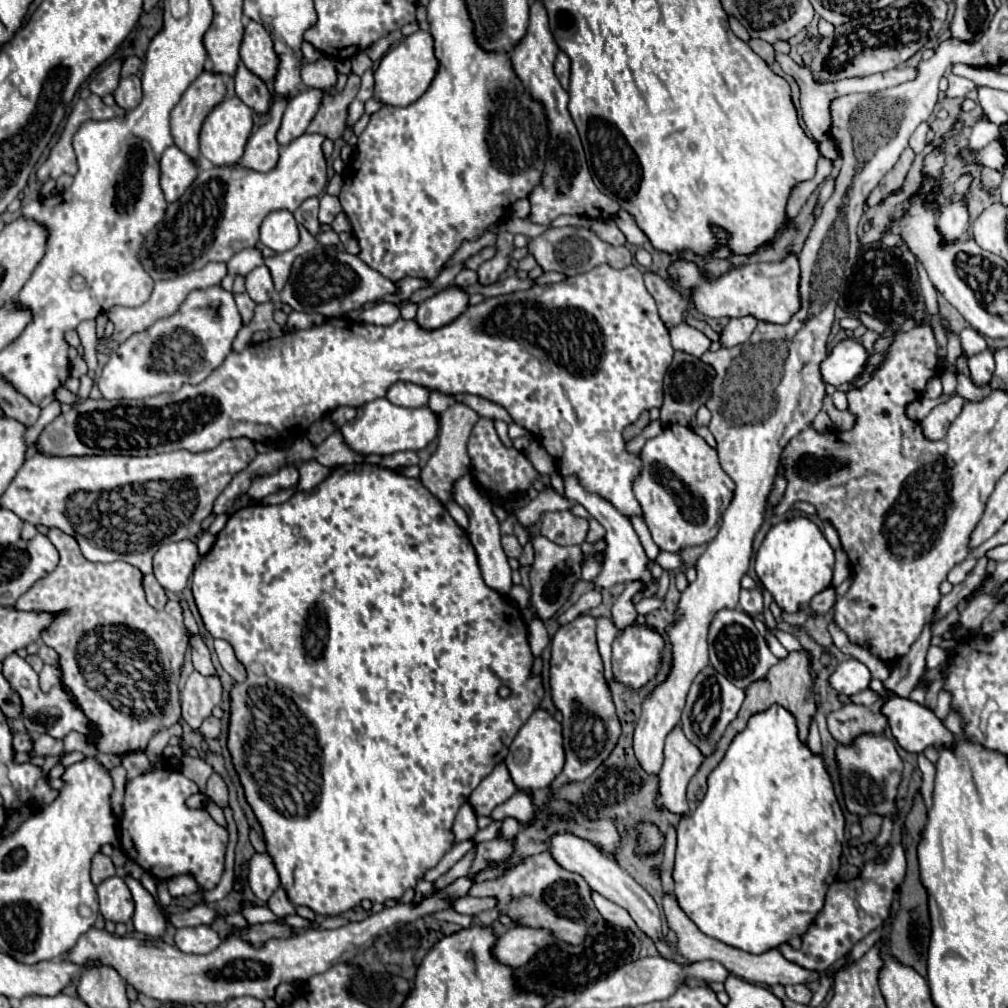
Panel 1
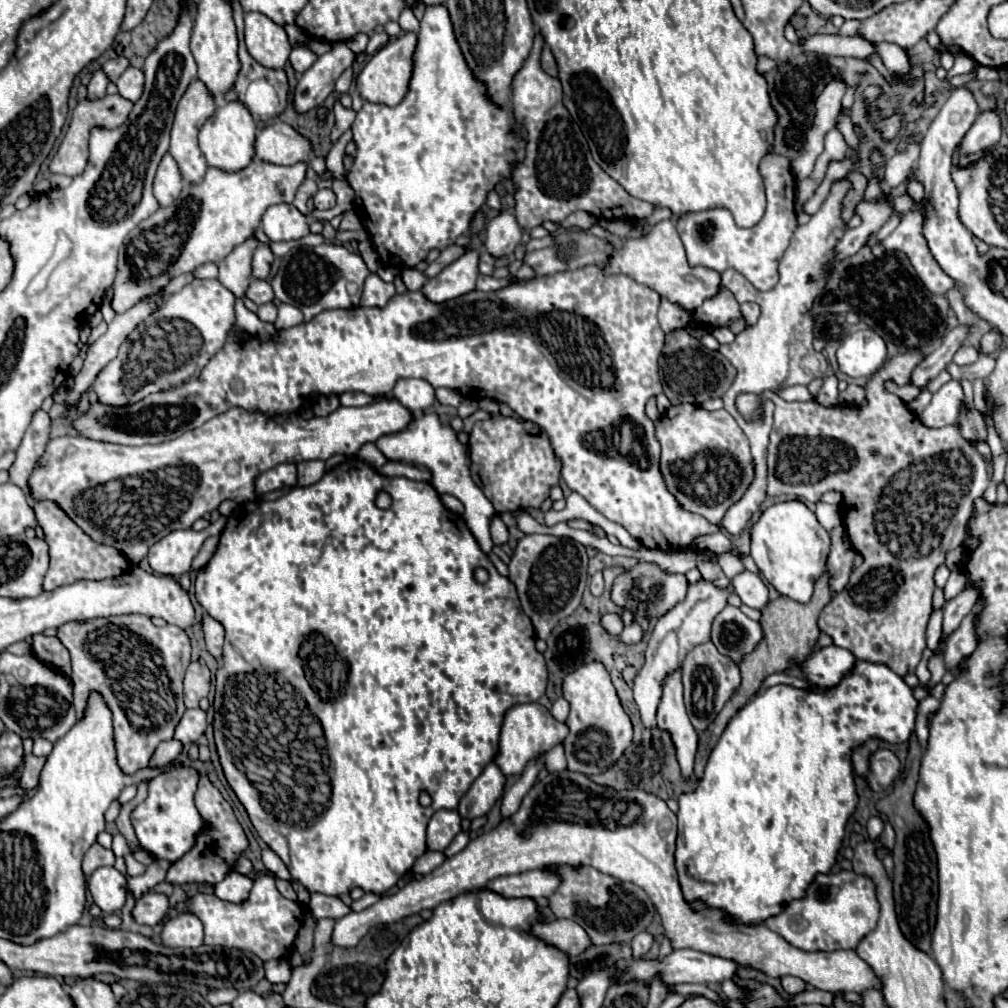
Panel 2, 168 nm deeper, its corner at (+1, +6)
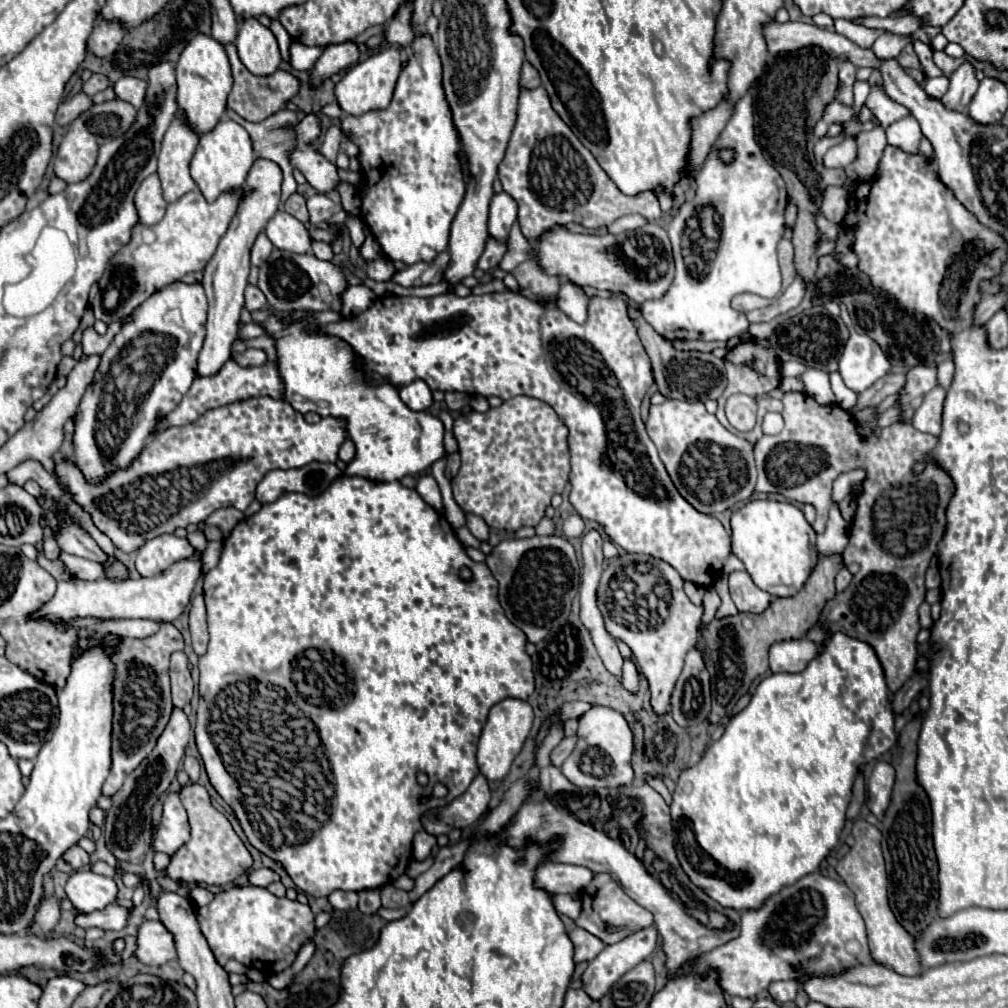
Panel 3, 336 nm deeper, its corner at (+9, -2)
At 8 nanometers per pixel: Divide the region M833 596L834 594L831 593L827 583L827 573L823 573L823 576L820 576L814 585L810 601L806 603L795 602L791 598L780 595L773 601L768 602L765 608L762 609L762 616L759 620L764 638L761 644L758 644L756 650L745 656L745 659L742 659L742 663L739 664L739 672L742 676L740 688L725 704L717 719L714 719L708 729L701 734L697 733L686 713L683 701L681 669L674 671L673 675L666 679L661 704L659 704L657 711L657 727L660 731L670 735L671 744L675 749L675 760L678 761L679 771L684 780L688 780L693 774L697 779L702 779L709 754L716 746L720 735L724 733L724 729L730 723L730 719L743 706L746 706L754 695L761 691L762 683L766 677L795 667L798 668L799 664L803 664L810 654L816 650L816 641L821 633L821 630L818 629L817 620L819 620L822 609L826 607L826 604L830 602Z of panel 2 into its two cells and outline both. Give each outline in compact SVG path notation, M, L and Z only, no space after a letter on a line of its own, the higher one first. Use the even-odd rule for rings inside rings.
M823 573L823 576L820 576L814 585L810 601L806 603L795 602L791 598L780 595L773 601L769 601L765 608L762 609L762 616L759 623L762 625L764 638L761 644L758 644L756 650L751 652L750 655L745 656L745 659L742 659L742 663L739 664L739 672L742 676L740 688L725 704L724 709L718 714L717 719L714 719L708 729L699 735L693 768L693 774L697 779L702 779L709 754L716 746L720 735L724 733L724 729L730 723L730 719L743 706L746 706L754 695L757 695L761 691L765 678L774 673L785 672L785 670L795 667L798 668L799 664L803 664L809 658L810 654L816 650L816 641L821 633L821 630L818 629L817 620L819 620L822 609L826 607L826 604L830 602L833 596L834 594L831 593L827 583L827 573Z
M681 669L674 671L664 683L663 696L657 711L657 727L670 735L681 777L688 780L693 775L700 734L692 726L686 713Z

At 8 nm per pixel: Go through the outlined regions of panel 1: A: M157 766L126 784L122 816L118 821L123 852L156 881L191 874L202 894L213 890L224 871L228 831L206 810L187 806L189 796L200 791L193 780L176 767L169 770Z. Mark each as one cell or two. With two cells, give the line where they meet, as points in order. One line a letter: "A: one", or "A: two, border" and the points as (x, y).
A: one

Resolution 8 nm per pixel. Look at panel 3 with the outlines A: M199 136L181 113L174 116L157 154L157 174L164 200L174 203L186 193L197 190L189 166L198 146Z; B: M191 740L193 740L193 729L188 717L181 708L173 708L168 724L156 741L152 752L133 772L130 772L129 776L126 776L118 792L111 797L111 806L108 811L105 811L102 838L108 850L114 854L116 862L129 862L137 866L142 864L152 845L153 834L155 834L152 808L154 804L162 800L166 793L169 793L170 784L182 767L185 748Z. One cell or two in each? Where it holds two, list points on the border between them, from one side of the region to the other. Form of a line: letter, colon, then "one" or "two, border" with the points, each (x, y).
A: one
B: one

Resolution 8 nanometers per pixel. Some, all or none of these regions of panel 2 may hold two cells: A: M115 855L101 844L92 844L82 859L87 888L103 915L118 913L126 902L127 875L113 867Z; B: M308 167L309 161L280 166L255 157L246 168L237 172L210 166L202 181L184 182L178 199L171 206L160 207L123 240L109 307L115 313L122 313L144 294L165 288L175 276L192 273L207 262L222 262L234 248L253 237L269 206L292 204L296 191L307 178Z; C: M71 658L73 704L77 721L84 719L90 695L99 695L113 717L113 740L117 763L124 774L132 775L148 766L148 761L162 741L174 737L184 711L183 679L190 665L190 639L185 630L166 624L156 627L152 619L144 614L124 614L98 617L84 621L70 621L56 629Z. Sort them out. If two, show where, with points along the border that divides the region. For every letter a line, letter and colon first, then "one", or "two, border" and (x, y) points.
A: two, border (112, 867), (98, 867), (89, 876), (89, 879)
B: one
C: one

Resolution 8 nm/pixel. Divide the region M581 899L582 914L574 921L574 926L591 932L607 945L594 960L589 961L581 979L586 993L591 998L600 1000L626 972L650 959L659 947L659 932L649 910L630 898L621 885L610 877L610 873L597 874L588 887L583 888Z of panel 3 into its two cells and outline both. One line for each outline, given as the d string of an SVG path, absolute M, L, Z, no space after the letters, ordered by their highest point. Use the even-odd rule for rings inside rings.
M610 873L597 874L588 887L583 888L581 899L582 914L574 921L574 926L591 932L606 945L614 944L637 929L647 928L647 925L654 922L649 910L630 898L621 885L618 885L613 877L610 877Z
M652 923L647 928L637 929L629 936L623 937L622 940L614 944L607 945L594 960L589 961L587 968L582 976L583 989L591 998L600 1000L604 994L610 990L612 985L624 976L626 972L632 970L638 963L650 959L653 952L659 947L657 944L659 932L657 926Z

